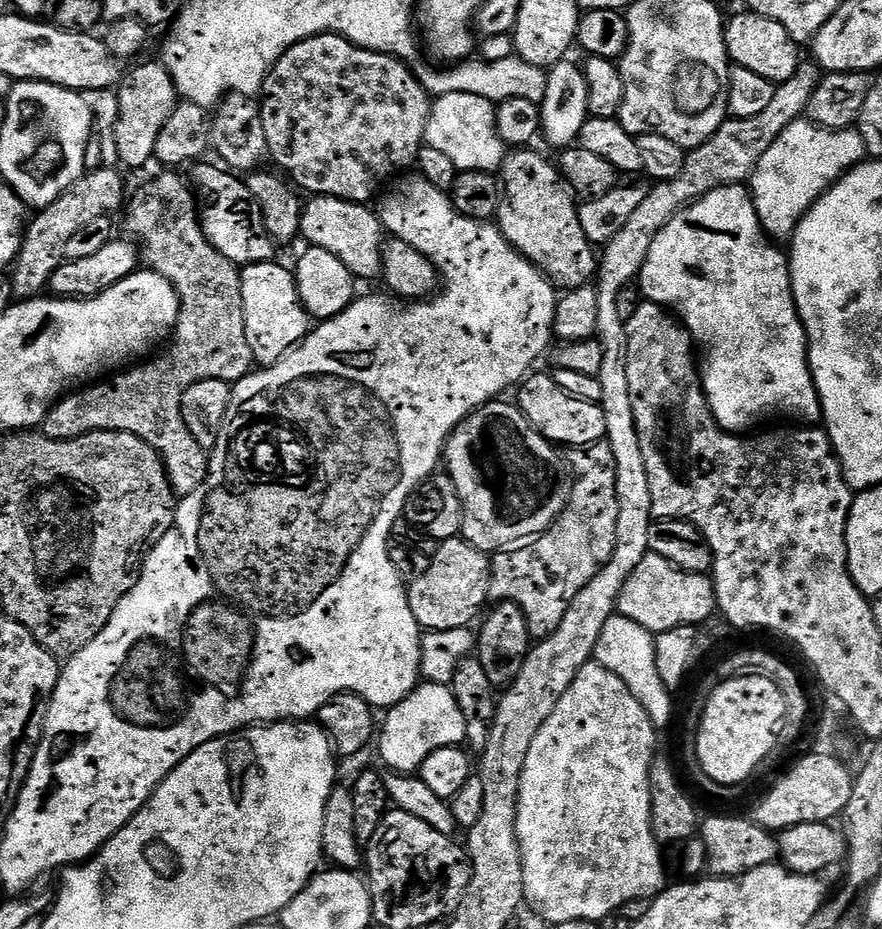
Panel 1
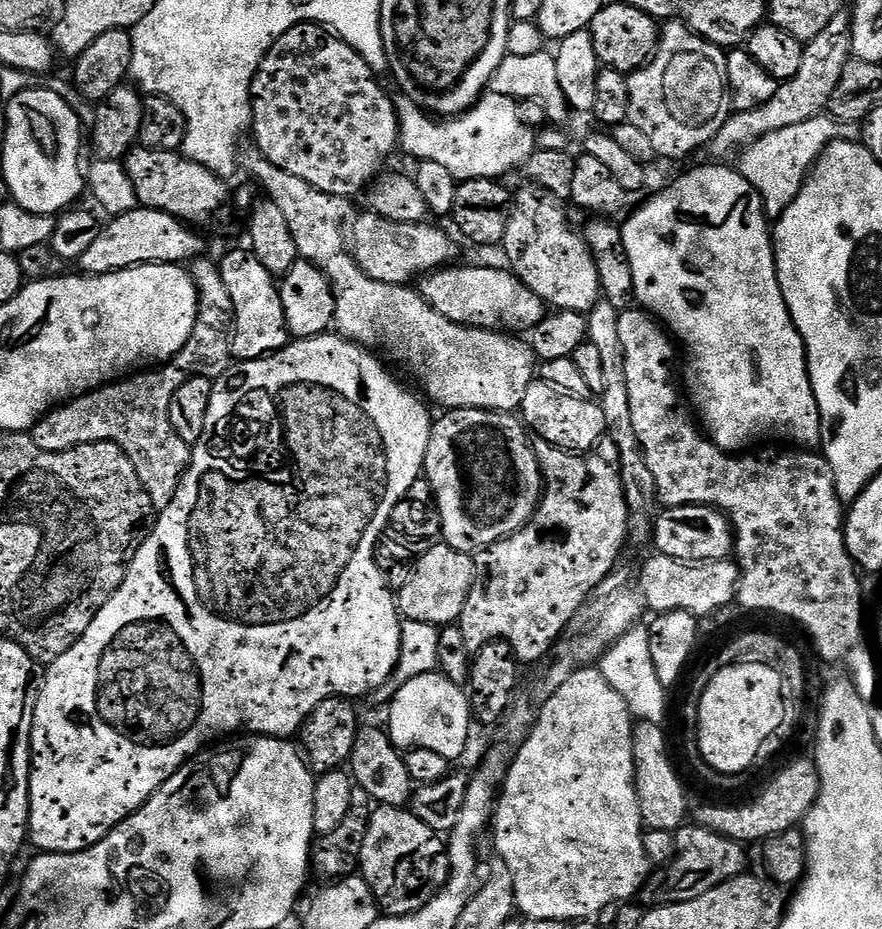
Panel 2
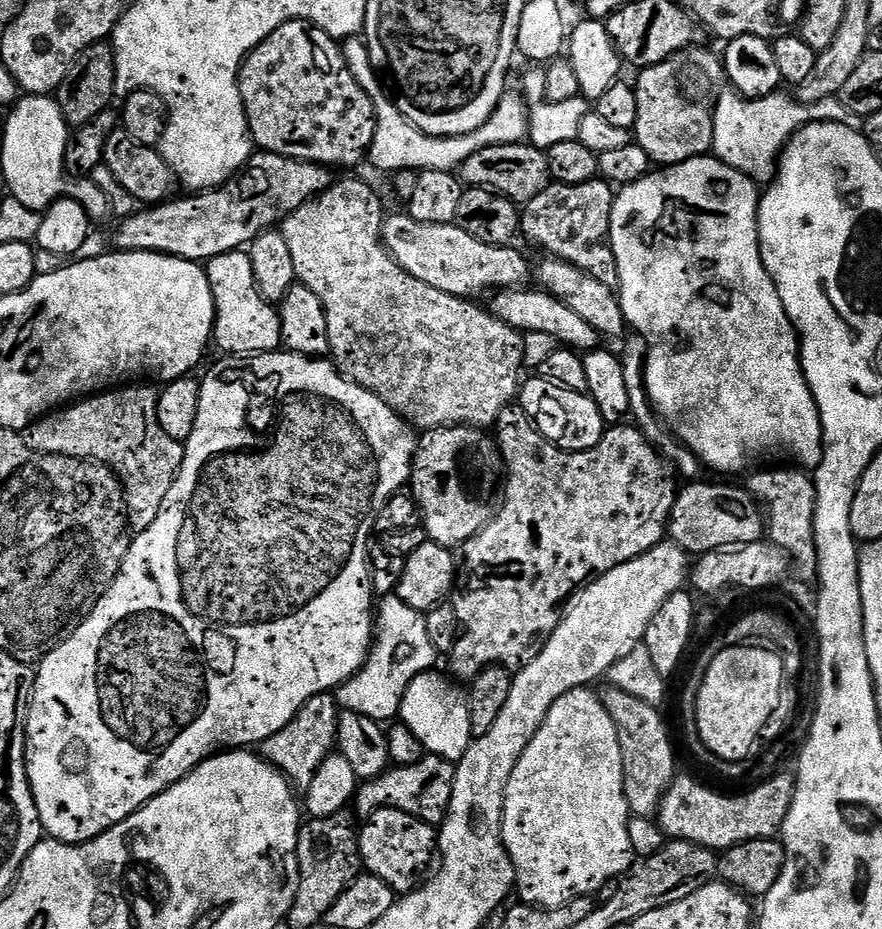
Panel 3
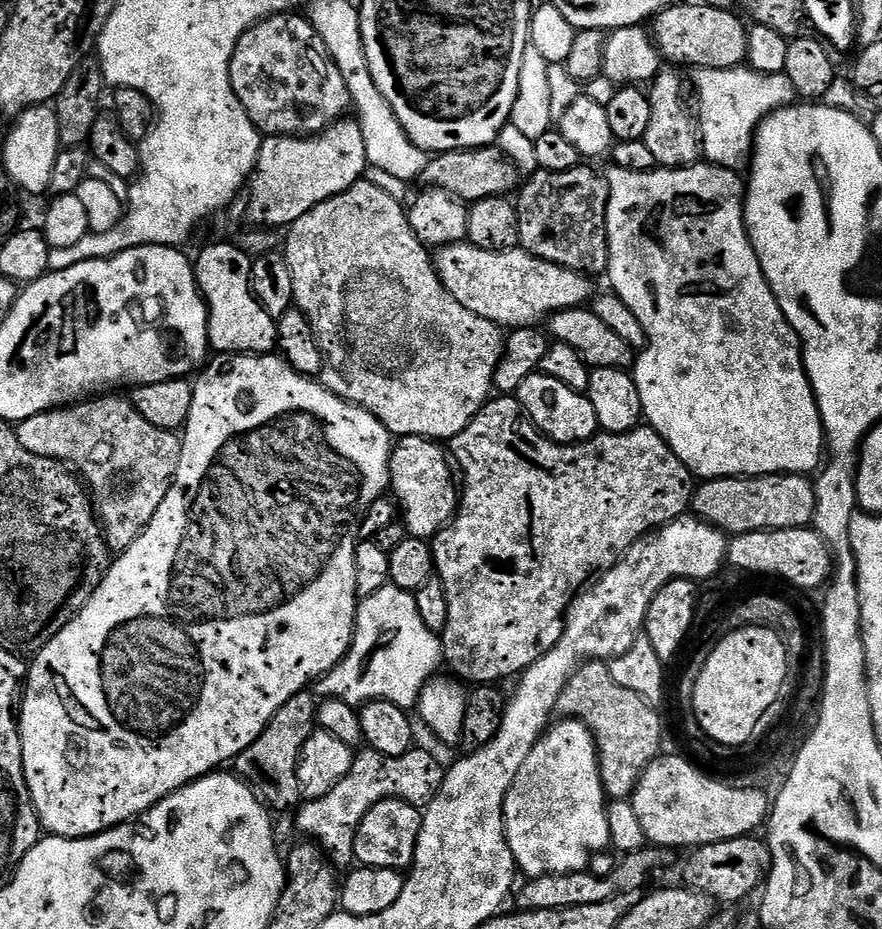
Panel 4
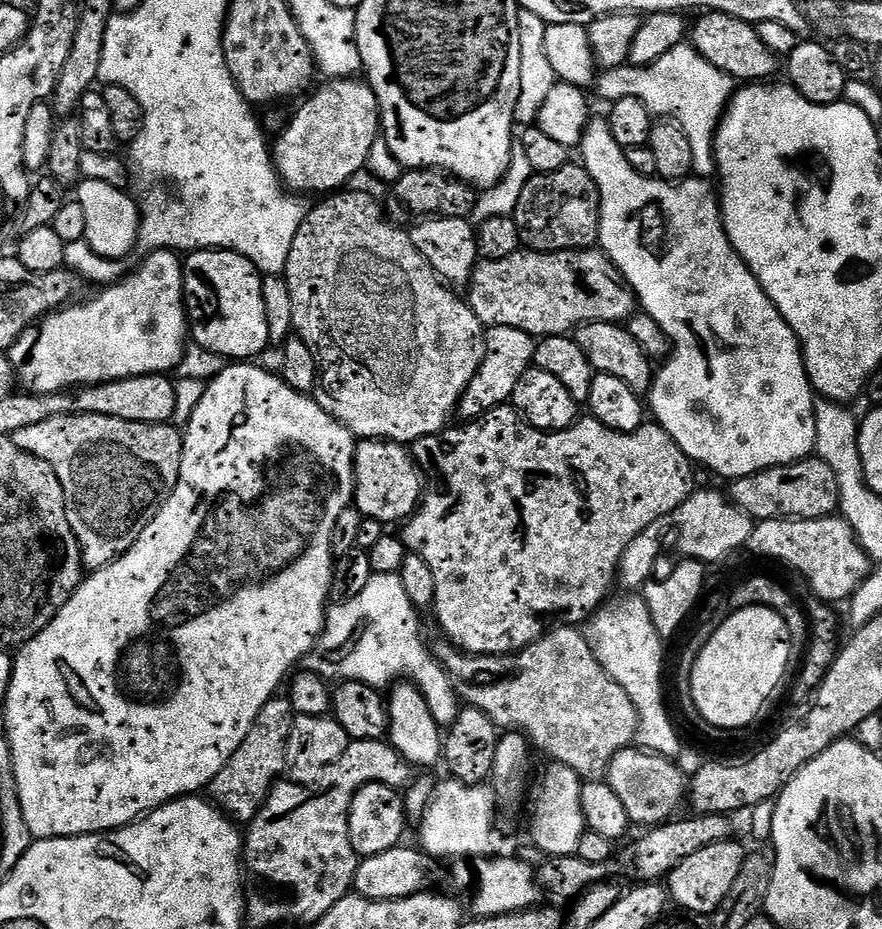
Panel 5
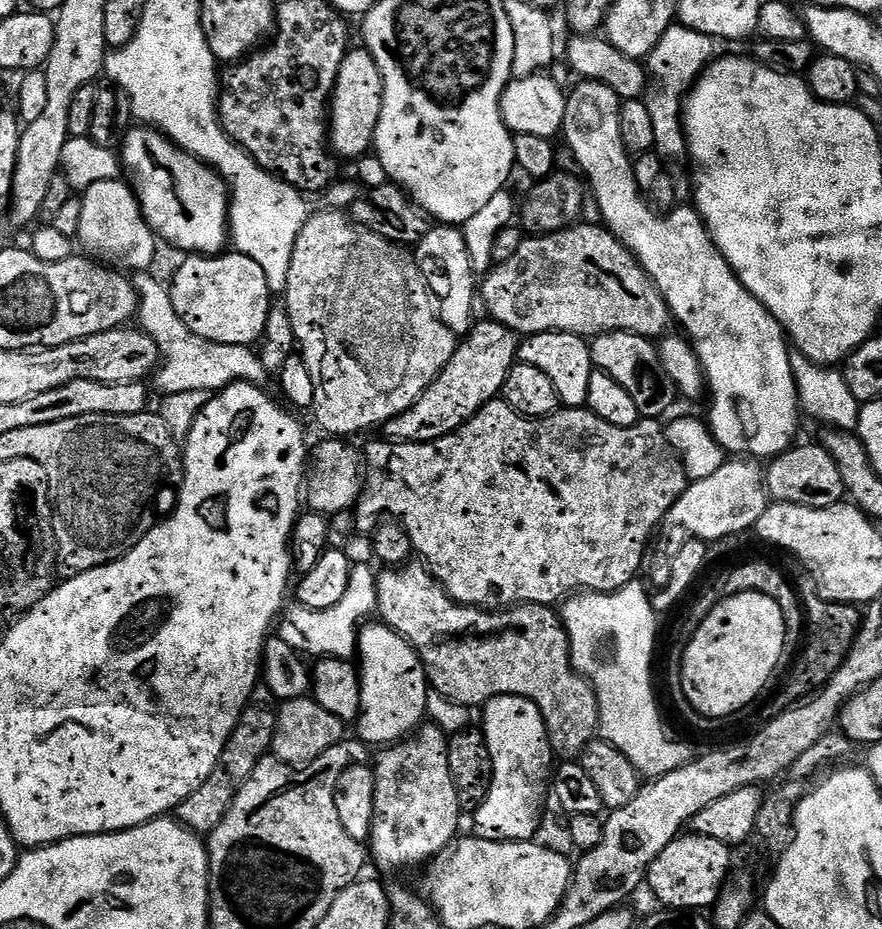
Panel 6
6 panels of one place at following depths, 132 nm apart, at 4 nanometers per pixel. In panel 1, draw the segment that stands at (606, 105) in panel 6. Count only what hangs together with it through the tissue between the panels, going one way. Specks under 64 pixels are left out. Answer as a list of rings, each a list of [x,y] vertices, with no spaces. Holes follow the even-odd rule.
[[[744,184],[722,186],[721,188],[715,188],[710,194],[703,196],[701,200],[695,200],[693,204],[689,204],[688,207],[683,208],[652,239],[652,245],[646,254],[644,264],[640,267],[640,275],[638,277],[639,291],[651,303],[667,306],[671,309],[682,321],[688,335],[692,337],[695,347],[699,349],[698,356],[702,361],[702,387],[705,396],[708,397],[708,405],[712,411],[712,417],[715,418],[716,423],[724,431],[733,434],[744,434],[752,430],[748,428],[754,427],[759,422],[760,416],[766,415],[767,412],[772,416],[793,416],[796,419],[793,421],[799,422],[804,426],[815,425],[822,416],[820,398],[816,395],[816,387],[812,381],[812,372],[808,368],[808,335],[804,333],[804,327],[802,326],[800,315],[796,309],[796,303],[792,297],[792,273],[790,271],[790,264],[786,259],[785,253],[783,256],[782,253],[775,252],[768,243],[770,243],[770,240],[764,229],[760,226],[760,219],[752,201],[751,191]]]

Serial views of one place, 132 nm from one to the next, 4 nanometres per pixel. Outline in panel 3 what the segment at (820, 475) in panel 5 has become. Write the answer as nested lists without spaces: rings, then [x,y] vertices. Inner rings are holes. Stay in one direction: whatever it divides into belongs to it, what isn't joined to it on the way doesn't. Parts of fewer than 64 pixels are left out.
[[[688,482],[688,484],[679,489],[676,494],[676,501],[672,507],[672,513],[668,519],[668,530],[666,533],[667,539],[671,543],[677,544],[683,552],[689,554],[703,554],[706,552],[716,552],[719,548],[735,548],[741,544],[758,544],[765,539],[766,536],[766,520],[762,515],[762,508],[757,501],[752,499],[752,495],[748,493],[747,487],[740,486],[740,488],[735,488],[732,484],[696,484],[700,482]]]

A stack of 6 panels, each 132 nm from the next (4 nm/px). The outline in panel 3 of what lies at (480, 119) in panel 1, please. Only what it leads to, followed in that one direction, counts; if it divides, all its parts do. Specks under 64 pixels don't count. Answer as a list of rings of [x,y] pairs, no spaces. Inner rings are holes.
[[[349,38],[343,41],[342,47],[350,74],[354,74],[358,86],[371,98],[376,111],[374,142],[370,146],[366,160],[369,165],[372,163],[380,172],[391,174],[402,170],[418,173],[442,170],[455,173],[460,164],[466,162],[466,158],[470,158],[470,154],[488,146],[518,144],[528,135],[528,106],[519,91],[508,90],[498,102],[492,117],[482,126],[478,126],[478,130],[465,136],[427,136],[421,128],[415,128],[400,113],[398,106],[388,95],[376,69],[372,66],[367,43],[360,38]]]

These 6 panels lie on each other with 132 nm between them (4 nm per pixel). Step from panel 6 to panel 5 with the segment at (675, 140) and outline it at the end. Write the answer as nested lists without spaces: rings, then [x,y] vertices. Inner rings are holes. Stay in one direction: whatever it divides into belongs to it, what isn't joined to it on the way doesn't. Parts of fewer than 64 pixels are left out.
[[[685,42],[674,46],[674,50],[666,50],[662,58],[658,58],[652,64],[646,66],[633,66],[631,63],[623,64],[617,68],[610,68],[599,73],[594,85],[595,91],[600,91],[600,96],[605,102],[621,100],[622,98],[638,98],[650,110],[654,118],[667,118],[671,123],[676,124],[682,134],[690,141],[690,155],[694,157],[692,163],[693,173],[700,178],[712,178],[717,175],[716,171],[716,130],[720,127],[720,120],[724,117],[728,103],[732,101],[737,91],[737,81],[727,76],[718,66],[710,66],[702,54],[693,48],[691,43]]]

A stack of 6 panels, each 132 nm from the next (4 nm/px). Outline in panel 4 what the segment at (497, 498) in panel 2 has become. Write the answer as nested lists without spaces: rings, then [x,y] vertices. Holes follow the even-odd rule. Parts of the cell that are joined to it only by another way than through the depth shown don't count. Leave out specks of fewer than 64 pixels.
[[[401,436],[395,441],[392,450],[390,492],[402,520],[404,516],[404,524],[408,527],[407,535],[414,540],[431,541],[433,536],[451,524],[452,517],[456,515],[458,480],[449,453],[439,447],[441,445],[435,439]]]

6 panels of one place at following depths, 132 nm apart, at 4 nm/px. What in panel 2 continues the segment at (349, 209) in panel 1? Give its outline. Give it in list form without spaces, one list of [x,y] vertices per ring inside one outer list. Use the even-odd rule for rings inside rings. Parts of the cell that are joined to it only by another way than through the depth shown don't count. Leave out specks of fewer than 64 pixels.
[[[364,210],[360,217],[355,217],[350,228],[350,251],[356,259],[356,265],[361,268],[371,280],[377,280],[383,284],[407,285],[411,276],[415,278],[423,277],[425,274],[435,272],[437,268],[442,268],[453,263],[456,256],[456,244],[440,228],[435,228],[429,222],[418,224],[407,224],[397,220],[387,220],[384,216],[374,214],[370,210]]]

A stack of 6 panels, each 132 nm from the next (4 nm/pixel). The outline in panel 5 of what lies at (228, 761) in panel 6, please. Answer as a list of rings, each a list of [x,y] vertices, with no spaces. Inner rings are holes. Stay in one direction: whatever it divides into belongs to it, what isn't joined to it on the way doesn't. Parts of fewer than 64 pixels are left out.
[[[287,695],[273,696],[270,702],[266,702],[266,706],[262,706],[262,710],[258,710],[258,718],[254,718],[254,726],[250,726],[250,734],[246,734],[242,746],[234,750],[230,762],[226,762],[226,766],[222,766],[222,770],[218,770],[218,774],[208,784],[207,799],[237,825],[251,824],[266,802],[273,784],[285,775],[290,730],[296,717],[296,711],[293,710]]]

